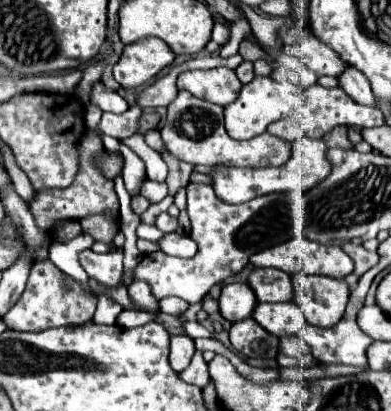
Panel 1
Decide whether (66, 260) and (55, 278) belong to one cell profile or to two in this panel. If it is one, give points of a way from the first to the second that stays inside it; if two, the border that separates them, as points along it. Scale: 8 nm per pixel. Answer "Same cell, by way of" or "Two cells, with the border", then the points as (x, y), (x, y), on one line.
Two cells, with the border (48, 258), (63, 273), (68, 273), (71, 277), (77, 279), (79, 283), (82, 283), (82, 286), (89, 293), (94, 293)

